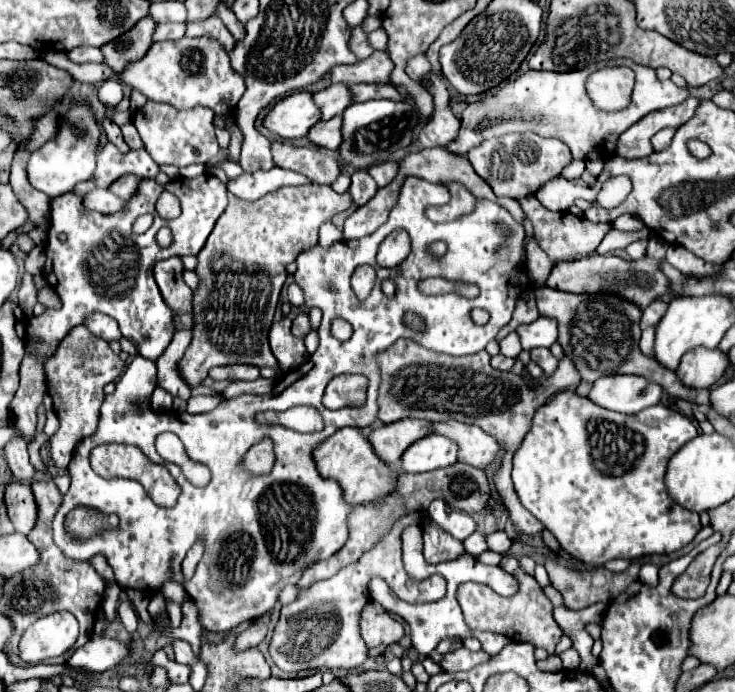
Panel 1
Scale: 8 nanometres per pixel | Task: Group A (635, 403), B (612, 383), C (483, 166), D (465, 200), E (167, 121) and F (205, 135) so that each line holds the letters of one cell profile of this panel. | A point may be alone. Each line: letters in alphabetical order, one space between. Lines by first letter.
A B
C
D
E F

